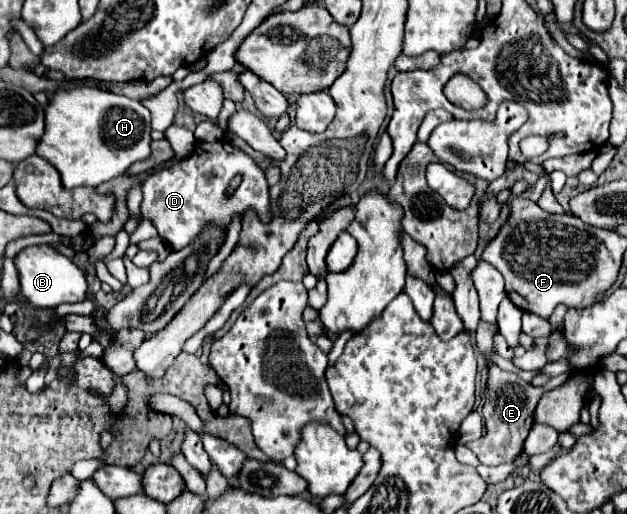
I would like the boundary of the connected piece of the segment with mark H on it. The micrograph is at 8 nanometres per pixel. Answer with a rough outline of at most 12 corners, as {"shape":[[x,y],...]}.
{"shape":[[98,88],[50,96],[36,154],[94,188],[150,154],[150,110]]}

